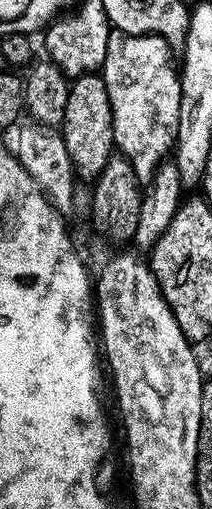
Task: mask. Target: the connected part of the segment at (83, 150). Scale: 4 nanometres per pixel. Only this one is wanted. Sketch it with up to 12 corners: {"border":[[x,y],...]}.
{"border":[[102,74],[71,83],[61,134],[98,179],[116,150]]}

